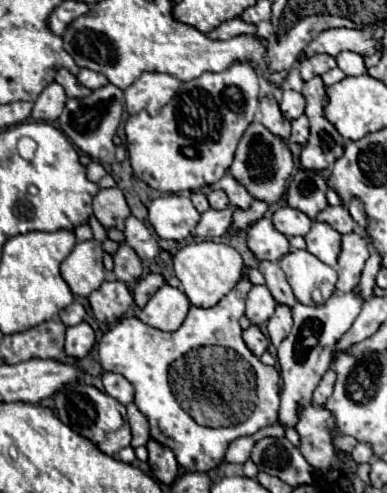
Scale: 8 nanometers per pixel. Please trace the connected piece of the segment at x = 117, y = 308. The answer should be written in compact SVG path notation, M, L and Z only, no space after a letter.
M105 280L101 288L89 294L89 304L97 322L115 324L125 316L125 312L133 304L133 296L125 282Z

